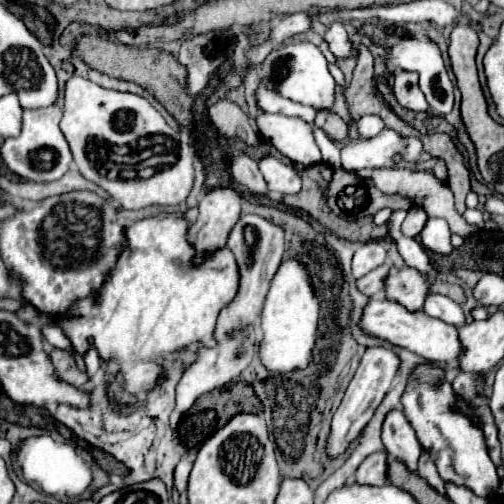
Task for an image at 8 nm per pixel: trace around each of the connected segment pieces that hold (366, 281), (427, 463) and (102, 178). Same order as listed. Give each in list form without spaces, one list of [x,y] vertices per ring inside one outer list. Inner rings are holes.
[[[383,264],[383,266],[371,270],[369,274],[365,274],[363,278],[357,280],[357,288],[359,288],[363,294],[367,294],[367,296],[379,296],[379,294],[383,292],[383,280],[389,276],[391,268],[393,268],[393,266]]]
[[[423,452],[423,456],[419,458],[419,468],[417,468],[417,474],[421,476],[421,478],[425,478],[427,480],[427,484],[431,484],[431,488],[435,488],[441,496],[447,496],[447,492],[443,492],[443,480],[441,480],[441,476],[437,474],[437,468],[435,468],[435,464],[433,464],[433,460],[427,456],[427,452]]]
[[[73,76],[69,78],[67,82],[67,90],[65,90],[65,108],[63,108],[63,120],[61,120],[61,130],[71,146],[71,152],[73,152],[73,160],[81,172],[83,178],[95,182],[97,186],[101,186],[109,196],[111,196],[111,202],[119,204],[121,208],[127,208],[127,210],[139,210],[139,208],[145,208],[145,206],[179,206],[187,200],[189,192],[191,192],[191,186],[193,186],[193,156],[195,156],[195,150],[191,148],[191,144],[181,144],[181,136],[175,128],[171,128],[163,116],[141,96],[137,94],[129,94],[129,92],[117,92],[117,90],[107,90],[107,88],[101,88],[99,84],[87,80],[87,78],[79,78],[79,76]]]

